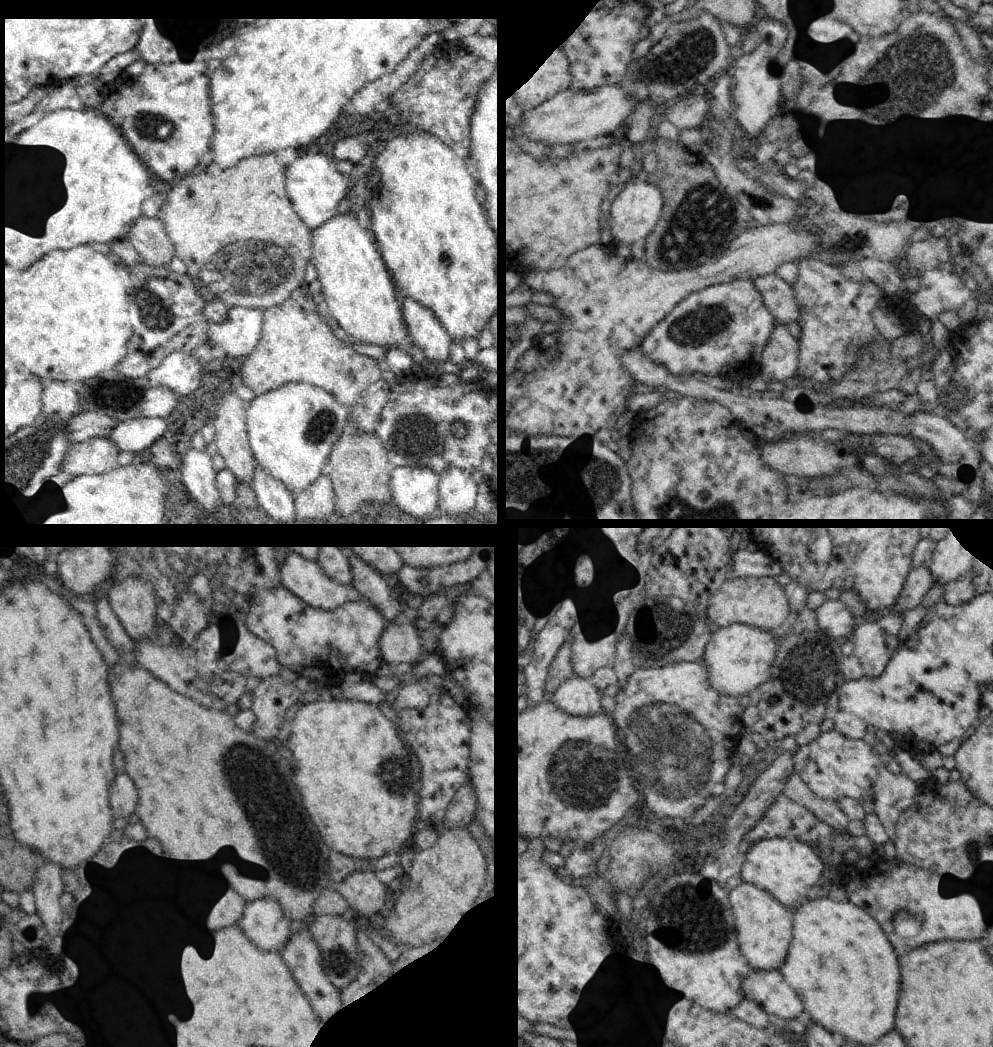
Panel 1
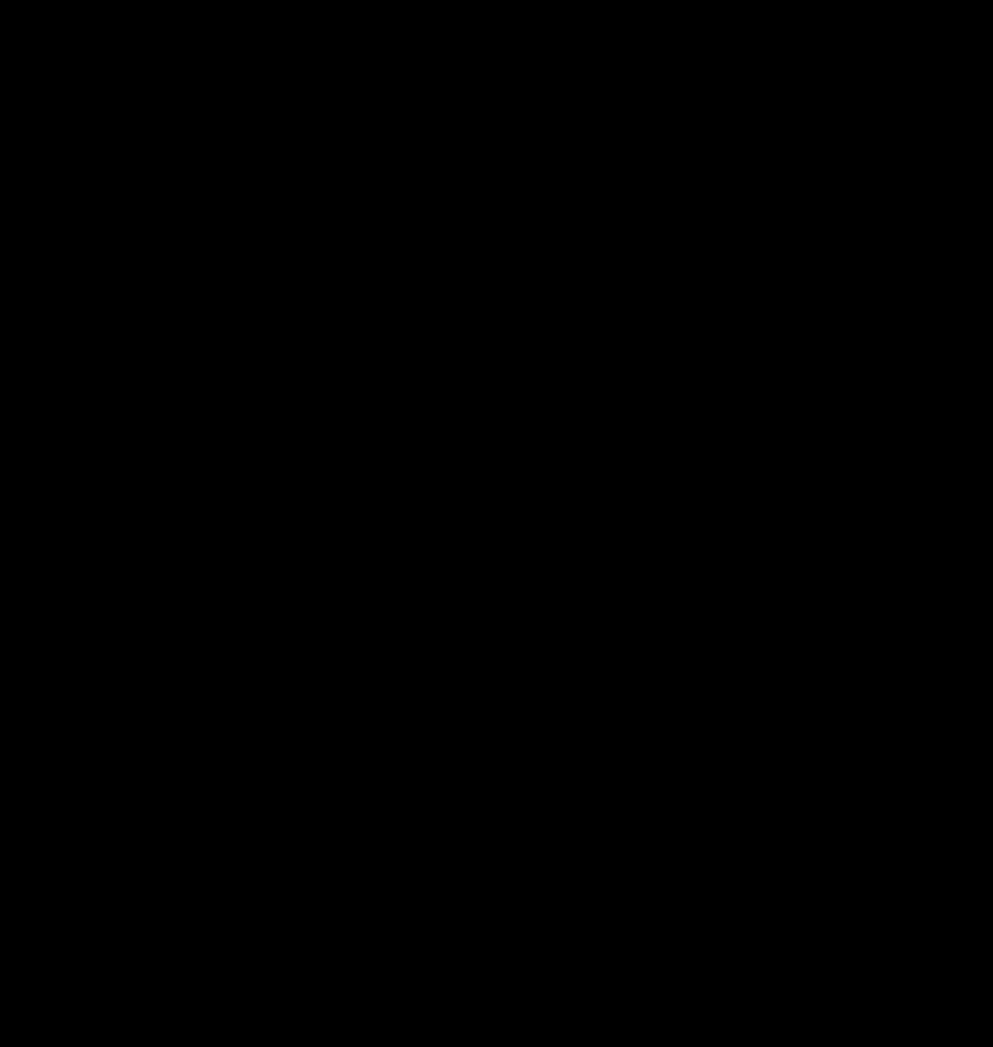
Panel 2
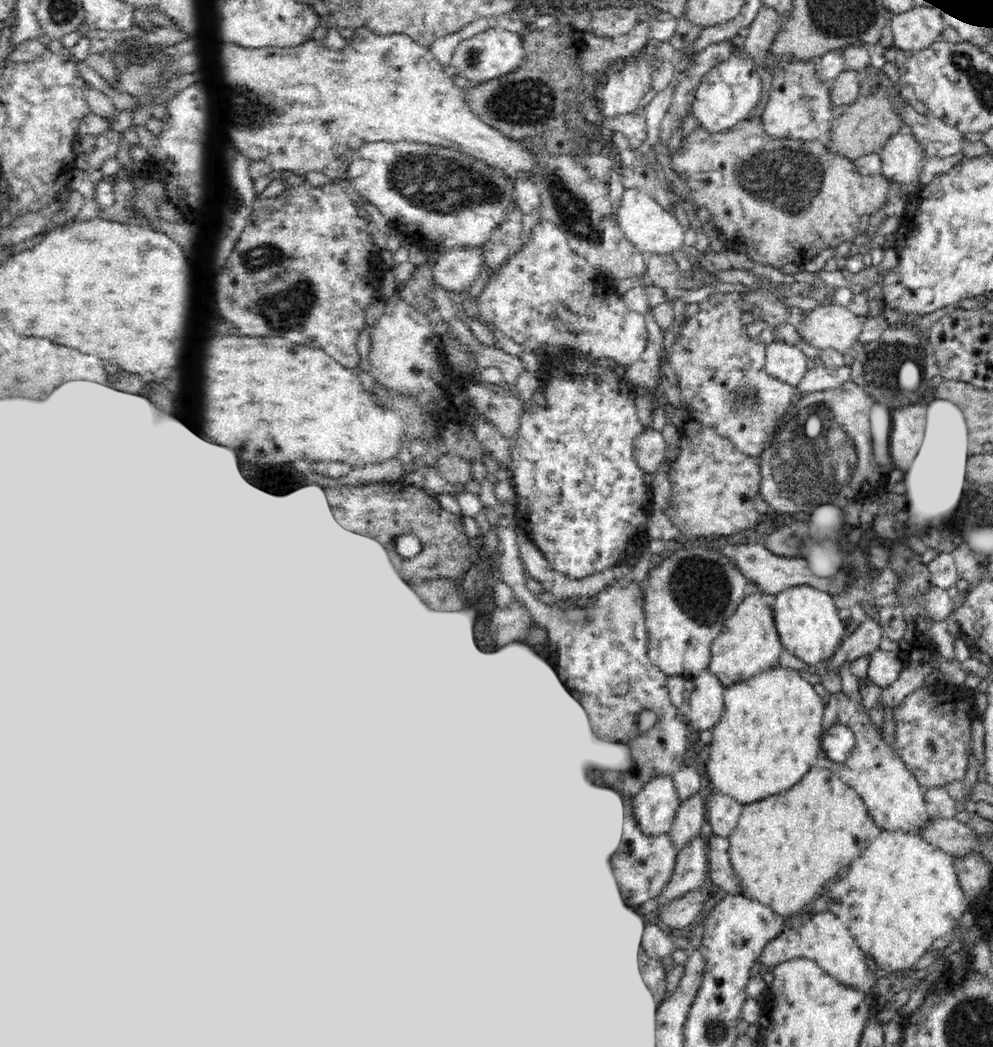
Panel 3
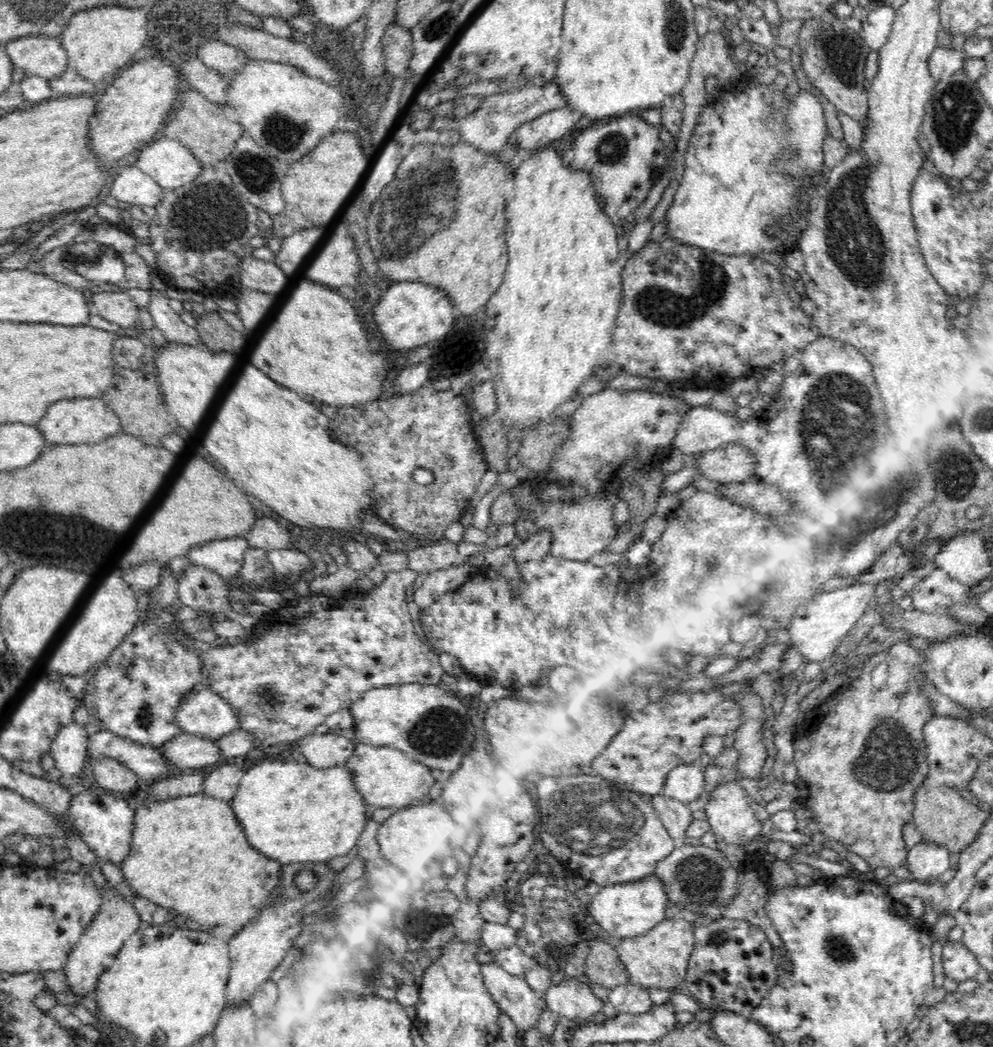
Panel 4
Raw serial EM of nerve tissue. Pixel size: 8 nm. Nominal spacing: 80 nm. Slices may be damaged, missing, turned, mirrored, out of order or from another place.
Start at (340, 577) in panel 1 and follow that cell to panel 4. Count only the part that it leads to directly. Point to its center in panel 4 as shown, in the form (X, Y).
(188, 752)

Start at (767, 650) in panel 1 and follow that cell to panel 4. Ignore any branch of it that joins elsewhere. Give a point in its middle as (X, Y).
(624, 911)

